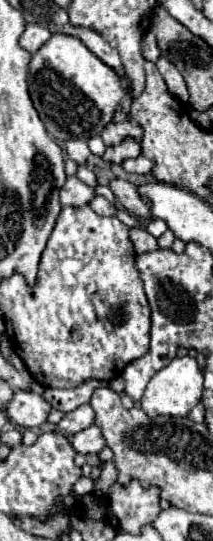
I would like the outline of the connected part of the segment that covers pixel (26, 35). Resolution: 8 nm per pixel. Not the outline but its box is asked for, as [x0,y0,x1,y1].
[20,25,52,53]

